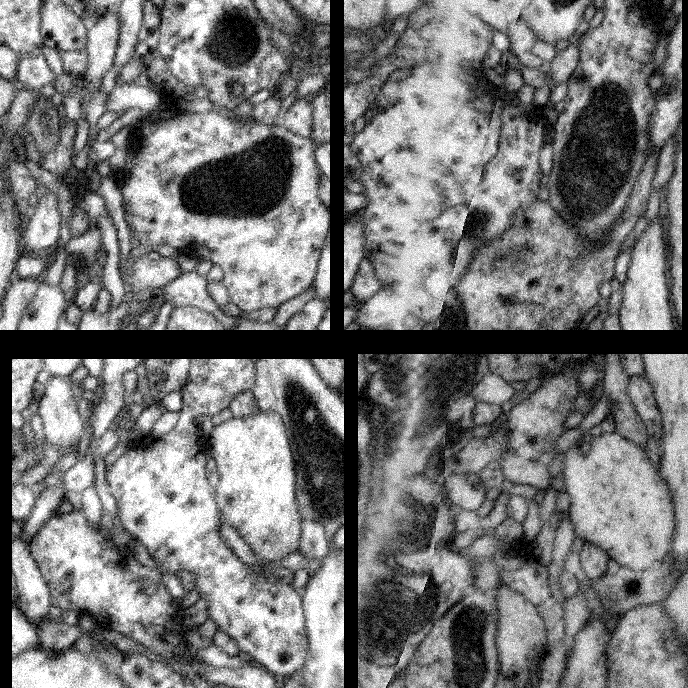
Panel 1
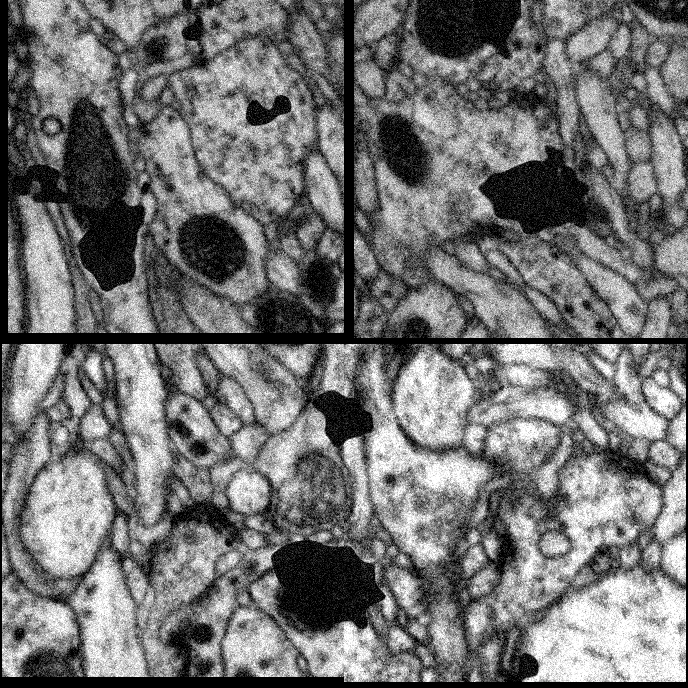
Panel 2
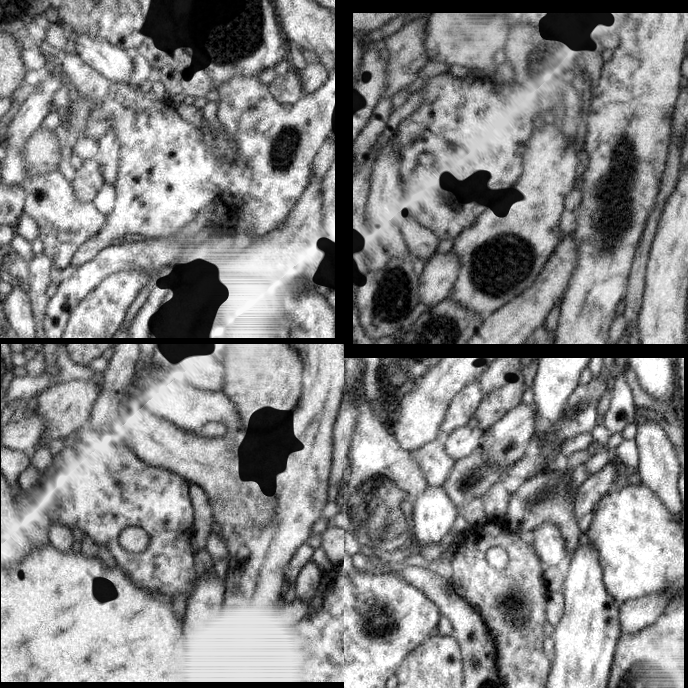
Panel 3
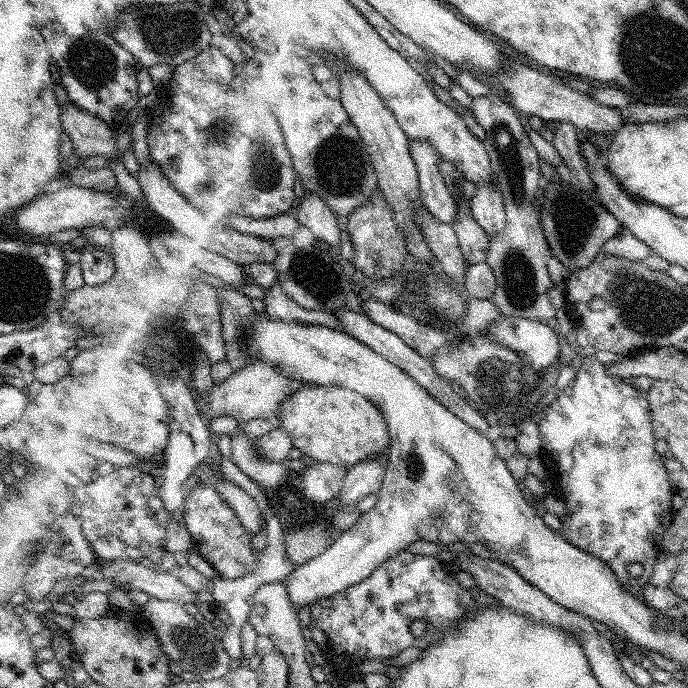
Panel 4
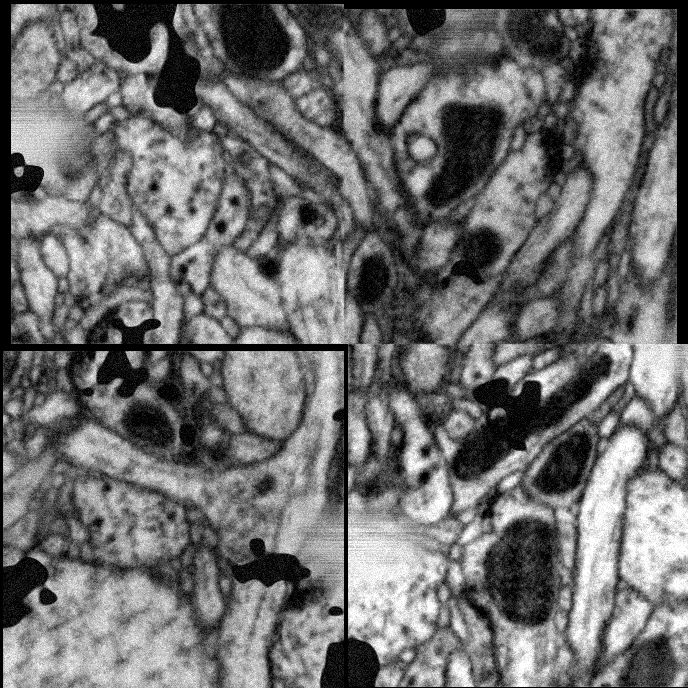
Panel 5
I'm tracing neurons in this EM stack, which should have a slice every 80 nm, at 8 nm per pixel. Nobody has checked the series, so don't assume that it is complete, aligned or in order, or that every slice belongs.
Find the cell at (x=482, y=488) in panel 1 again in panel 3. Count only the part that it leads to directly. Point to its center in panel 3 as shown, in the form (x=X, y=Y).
(x=435, y=512)

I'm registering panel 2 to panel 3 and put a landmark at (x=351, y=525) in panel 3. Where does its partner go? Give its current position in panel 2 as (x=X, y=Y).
(x=339, y=505)

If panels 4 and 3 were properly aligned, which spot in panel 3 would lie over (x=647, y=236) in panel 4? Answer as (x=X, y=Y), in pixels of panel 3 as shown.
(x=576, y=567)

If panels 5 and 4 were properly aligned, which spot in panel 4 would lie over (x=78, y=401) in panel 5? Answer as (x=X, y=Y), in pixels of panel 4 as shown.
(x=252, y=589)

